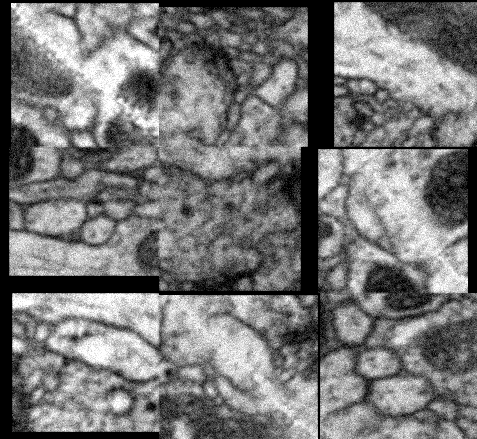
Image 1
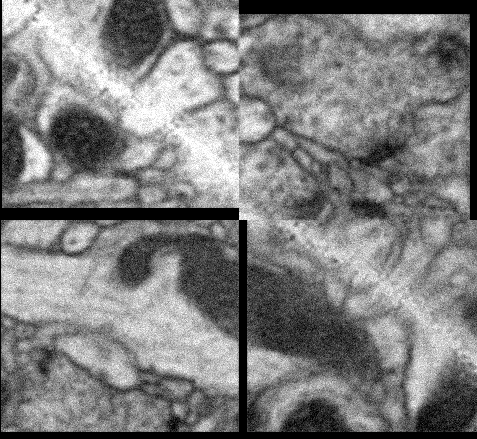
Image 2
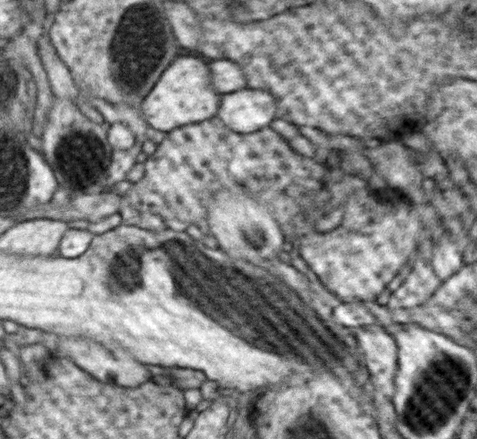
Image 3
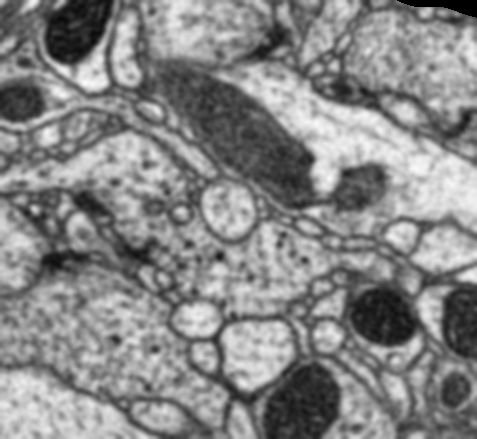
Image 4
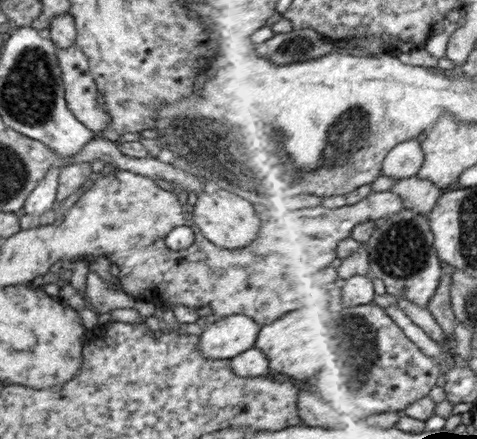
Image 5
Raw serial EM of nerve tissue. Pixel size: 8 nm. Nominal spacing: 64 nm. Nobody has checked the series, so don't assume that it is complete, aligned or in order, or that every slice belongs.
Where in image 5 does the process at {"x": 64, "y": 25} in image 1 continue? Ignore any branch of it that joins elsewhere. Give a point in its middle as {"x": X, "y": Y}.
{"x": 80, "y": 89}

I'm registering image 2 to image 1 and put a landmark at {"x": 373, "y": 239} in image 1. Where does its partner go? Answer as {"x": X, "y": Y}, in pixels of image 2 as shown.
{"x": 59, "y": 73}

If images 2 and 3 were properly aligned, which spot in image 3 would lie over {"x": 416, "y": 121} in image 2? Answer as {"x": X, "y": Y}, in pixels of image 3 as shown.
{"x": 445, "y": 97}

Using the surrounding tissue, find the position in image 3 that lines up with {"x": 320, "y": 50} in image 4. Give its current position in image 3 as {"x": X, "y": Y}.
{"x": 209, "y": 411}

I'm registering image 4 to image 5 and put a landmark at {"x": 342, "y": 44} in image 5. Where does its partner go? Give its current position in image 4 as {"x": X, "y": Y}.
{"x": 380, "y": 102}

